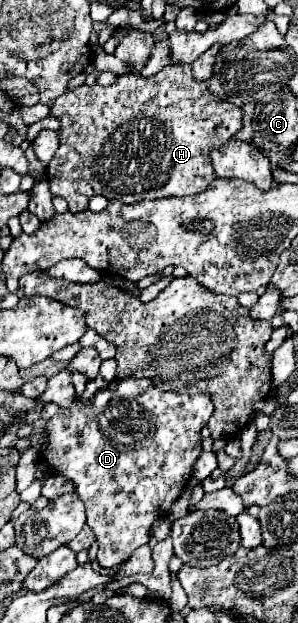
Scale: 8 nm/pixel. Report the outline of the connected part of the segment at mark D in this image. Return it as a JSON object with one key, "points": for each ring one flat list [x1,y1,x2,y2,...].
{"points":[[123,378,115,384,99,390,91,400,75,398,71,408,59,408,59,412,45,424,45,444,41,450,41,462,51,474,67,476,85,504,87,524,99,540,97,562,103,568,117,568,139,546,147,544,149,530,157,518,165,518,171,512,173,502,181,496,191,478,193,464,201,454,201,428,213,414,213,404,207,394,177,394,155,390,151,380]]}

